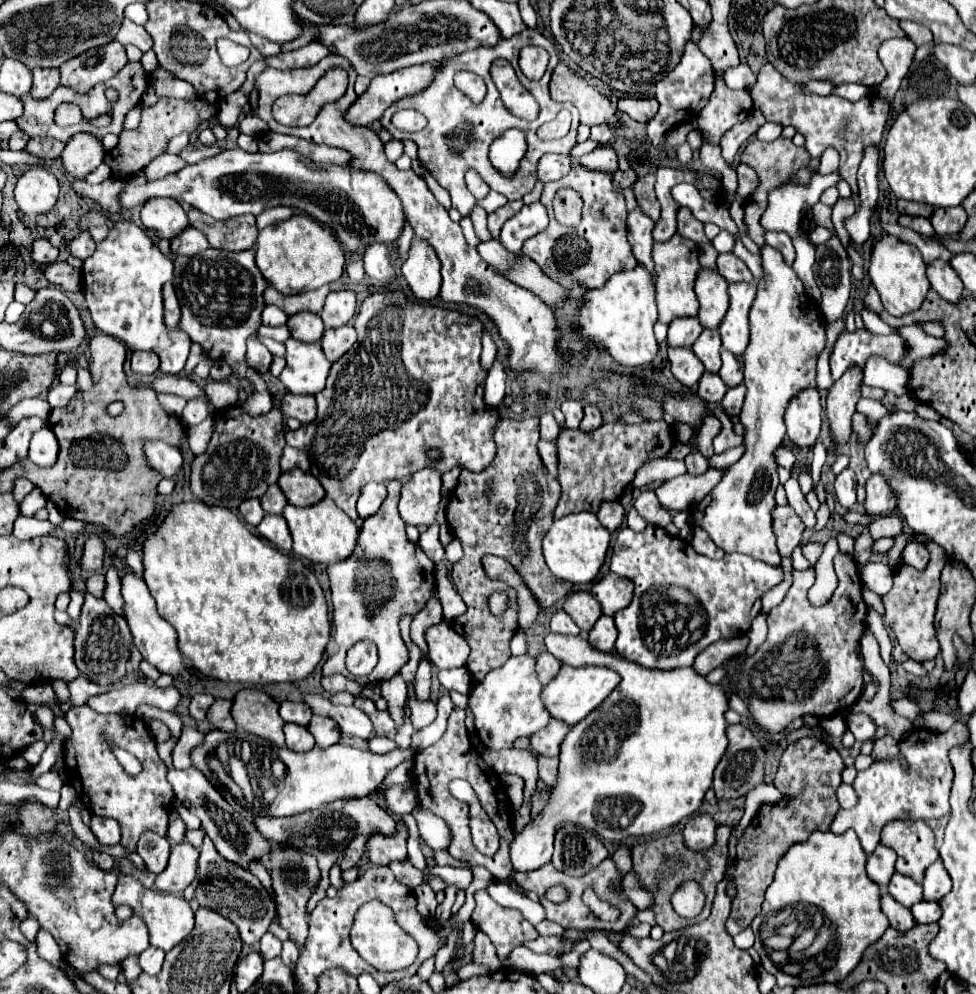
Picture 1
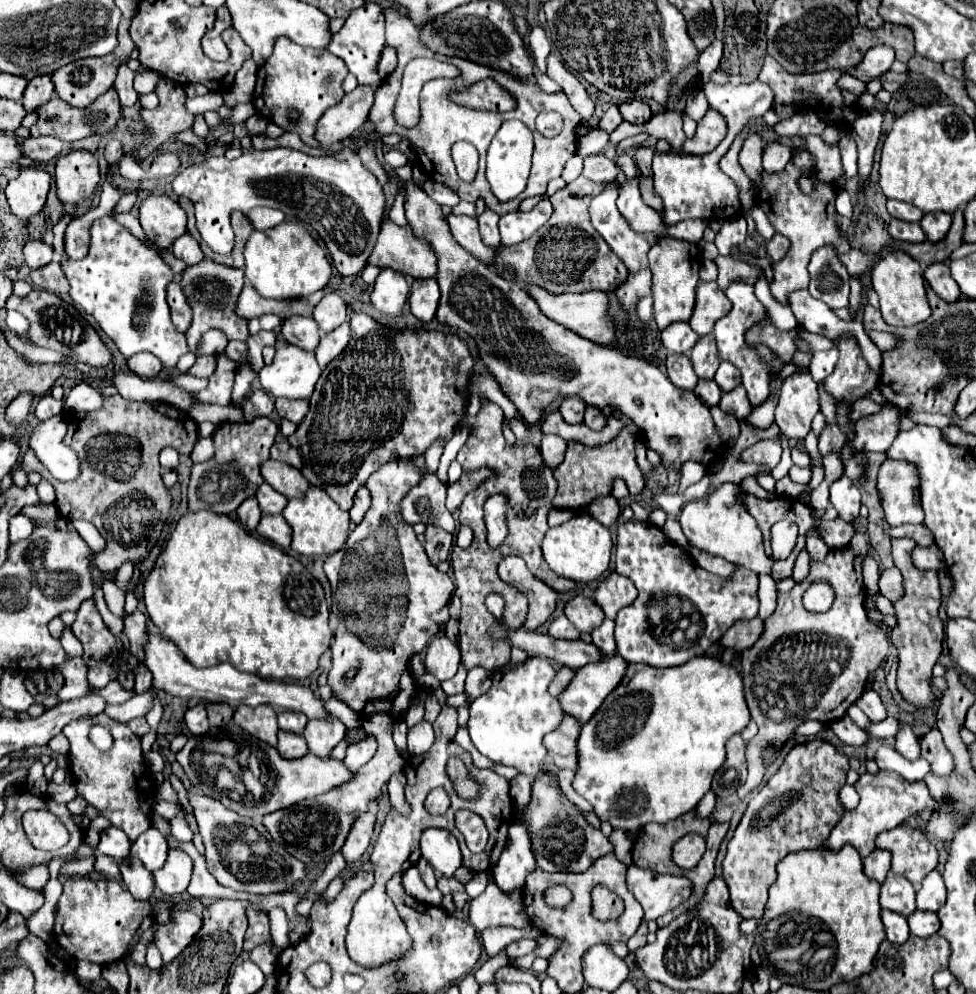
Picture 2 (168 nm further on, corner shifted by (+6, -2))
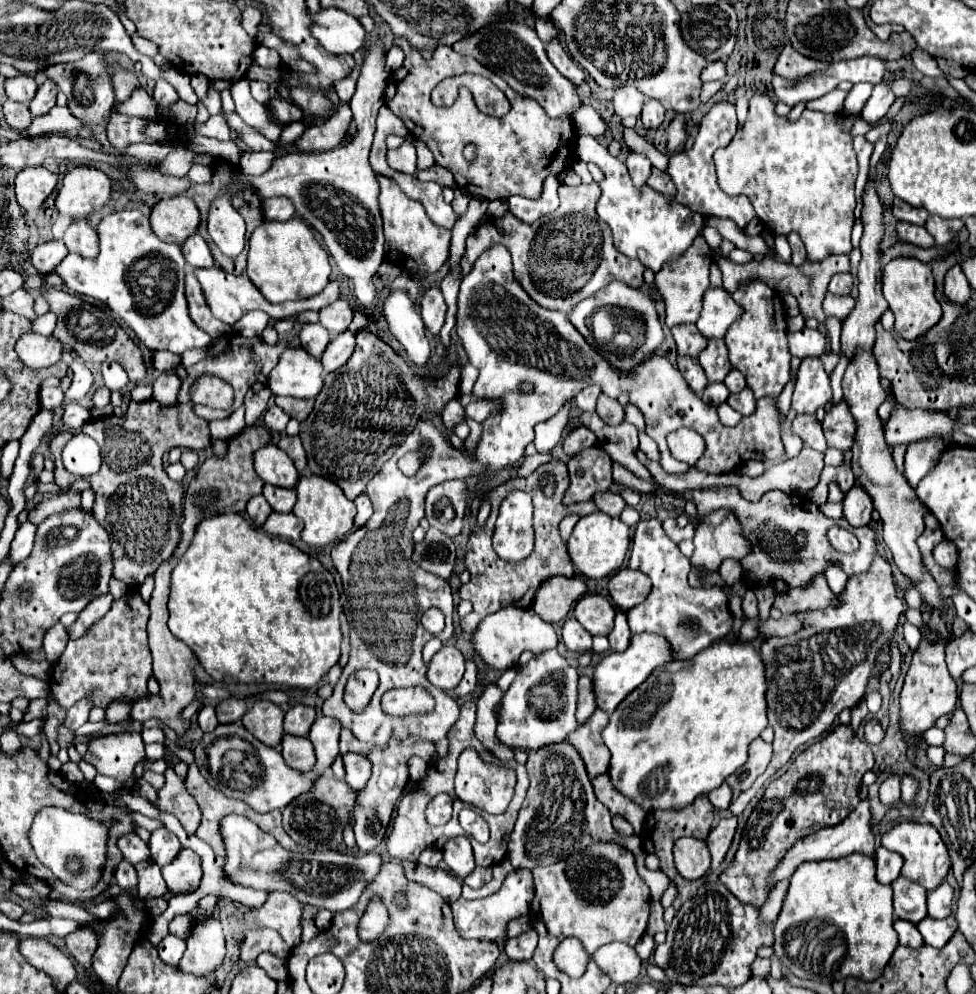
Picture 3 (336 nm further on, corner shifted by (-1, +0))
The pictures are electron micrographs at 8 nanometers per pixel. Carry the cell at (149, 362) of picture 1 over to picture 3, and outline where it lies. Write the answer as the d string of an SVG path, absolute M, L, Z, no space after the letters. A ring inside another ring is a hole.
M156 351L152 365L158 371L174 371L180 365L180 355L174 355L170 351Z

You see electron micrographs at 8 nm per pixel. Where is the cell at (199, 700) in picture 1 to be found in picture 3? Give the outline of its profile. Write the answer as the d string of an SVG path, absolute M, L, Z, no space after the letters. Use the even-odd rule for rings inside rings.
M204 705L198 713L198 725L202 731L214 731L218 727L218 719L212 705Z

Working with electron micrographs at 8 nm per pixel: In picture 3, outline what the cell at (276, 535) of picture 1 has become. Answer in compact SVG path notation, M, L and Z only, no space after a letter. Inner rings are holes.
M272 511L262 529L264 529L268 535L282 537L282 539L294 543L294 541L300 539L302 521L300 521L294 513L276 513L276 511Z

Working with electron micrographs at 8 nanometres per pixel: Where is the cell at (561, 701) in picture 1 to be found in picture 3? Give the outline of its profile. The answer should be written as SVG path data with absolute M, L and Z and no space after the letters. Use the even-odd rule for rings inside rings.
M642 633L642 635L634 635L630 641L630 647L622 653L610 653L606 655L600 665L594 671L594 693L596 693L596 703L598 707L602 707L604 711L612 713L618 703L630 693L634 691L638 685L642 685L650 673L656 667L664 667L668 663L674 661L672 655L672 645L668 643L668 639L664 639L662 635L654 635L654 633Z

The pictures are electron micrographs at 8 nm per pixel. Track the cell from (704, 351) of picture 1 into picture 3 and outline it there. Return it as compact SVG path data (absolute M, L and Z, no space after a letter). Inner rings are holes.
M710 339L708 347L698 357L698 363L704 369L708 383L720 383L720 381L724 381L726 375L732 369L724 339Z

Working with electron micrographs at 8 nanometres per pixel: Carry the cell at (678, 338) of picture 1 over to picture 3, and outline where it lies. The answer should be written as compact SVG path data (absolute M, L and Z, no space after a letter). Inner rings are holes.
M696 325L672 327L672 335L674 335L676 347L678 347L678 355L688 355L692 359L696 359L708 343L708 339L700 335Z

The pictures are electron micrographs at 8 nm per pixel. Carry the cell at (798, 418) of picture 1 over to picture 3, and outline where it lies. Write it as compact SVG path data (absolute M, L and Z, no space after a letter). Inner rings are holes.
M804 357L798 367L798 379L792 395L792 409L796 413L816 413L820 405L826 405L832 397L828 373L820 357Z

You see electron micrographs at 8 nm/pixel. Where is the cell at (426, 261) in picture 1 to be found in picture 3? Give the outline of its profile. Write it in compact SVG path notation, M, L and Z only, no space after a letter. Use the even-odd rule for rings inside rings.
M432 287L428 289L424 295L422 295L422 319L424 319L424 325L426 329L432 333L432 335L438 335L442 325L444 325L444 317L446 317L446 301L442 297L442 291Z

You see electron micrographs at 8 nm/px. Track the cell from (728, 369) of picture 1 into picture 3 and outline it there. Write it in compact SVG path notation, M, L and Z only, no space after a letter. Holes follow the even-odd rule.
M732 369L732 371L726 375L724 385L730 389L730 393L738 393L738 391L742 391L742 389L746 387L746 379L744 379L744 375L742 375L740 371Z

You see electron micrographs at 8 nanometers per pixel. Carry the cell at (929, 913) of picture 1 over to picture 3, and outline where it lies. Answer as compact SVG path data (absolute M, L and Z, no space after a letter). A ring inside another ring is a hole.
M946 917L946 919L922 919L922 923L918 923L918 931L924 937L924 943L936 949L942 949L950 937L956 933L958 923L954 917Z

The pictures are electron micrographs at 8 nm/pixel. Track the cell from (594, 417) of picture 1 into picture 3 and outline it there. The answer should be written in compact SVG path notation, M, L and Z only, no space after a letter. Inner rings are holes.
M604 393L598 397L596 411L610 425L620 425L624 421L624 409L622 409L622 405L616 399L612 399L612 397L604 395Z

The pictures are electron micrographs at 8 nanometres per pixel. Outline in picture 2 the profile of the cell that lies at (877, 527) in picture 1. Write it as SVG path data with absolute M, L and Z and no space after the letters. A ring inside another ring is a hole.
M813 581L803 595L803 605L807 611L817 611L817 613L827 611L827 609L831 609L833 601L835 601L835 591L829 581L827 581L827 585L819 585Z

